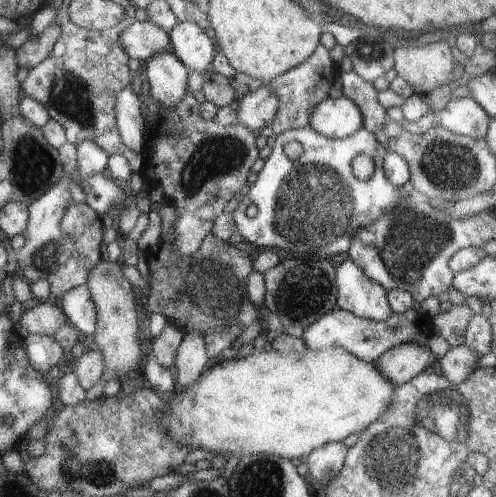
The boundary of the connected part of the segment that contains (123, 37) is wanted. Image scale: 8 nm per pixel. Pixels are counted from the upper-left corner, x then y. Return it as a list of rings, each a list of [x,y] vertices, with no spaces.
[[[134,19],[119,36],[117,44],[130,59],[147,60],[157,52],[170,50],[168,33],[149,21]]]

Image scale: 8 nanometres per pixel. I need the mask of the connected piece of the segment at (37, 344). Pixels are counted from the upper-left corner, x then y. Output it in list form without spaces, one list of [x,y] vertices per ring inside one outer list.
[[[30,334],[23,338],[25,353],[33,370],[47,376],[47,372],[52,366],[61,366],[63,359],[63,349],[55,338],[47,335]]]

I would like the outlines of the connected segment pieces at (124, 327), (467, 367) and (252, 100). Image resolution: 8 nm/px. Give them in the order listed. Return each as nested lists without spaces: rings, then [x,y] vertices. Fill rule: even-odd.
[[[102,258],[87,275],[84,282],[89,289],[91,300],[95,305],[95,326],[93,342],[103,356],[103,372],[101,380],[107,381],[112,376],[127,376],[131,370],[139,367],[142,355],[137,341],[137,321],[140,314],[136,311],[132,286],[123,277],[120,262],[111,262]]]
[[[452,346],[438,360],[441,376],[450,383],[461,382],[473,369],[480,356],[473,354],[467,346]]]
[[[259,87],[238,97],[233,107],[236,124],[255,132],[272,122],[277,112],[277,96]]]

